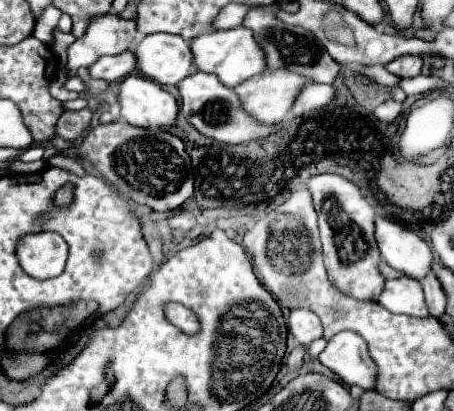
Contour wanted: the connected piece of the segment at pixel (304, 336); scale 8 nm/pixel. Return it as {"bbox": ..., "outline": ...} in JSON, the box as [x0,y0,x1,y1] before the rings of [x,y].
{"bbox":[286,309,322,345],"outline":[[[294,309],[290,323],[286,323],[292,331],[294,339],[302,345],[310,345],[314,339],[322,337],[322,323],[318,321],[318,315],[310,309]]]}

